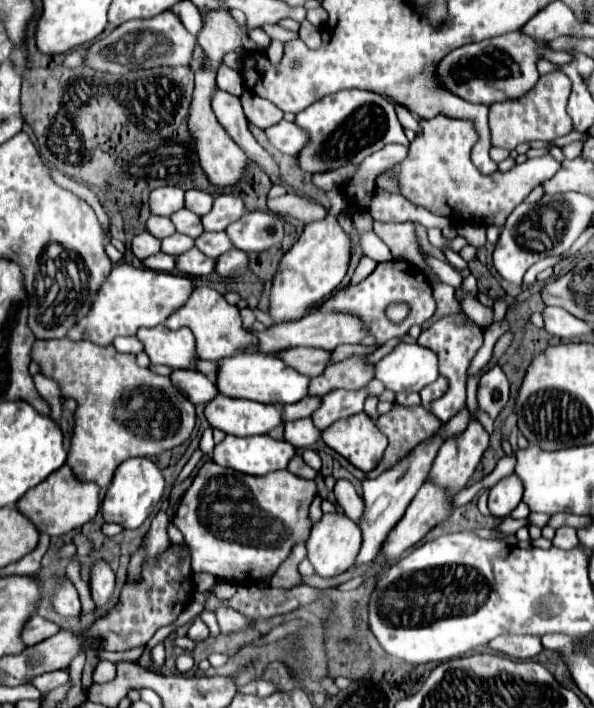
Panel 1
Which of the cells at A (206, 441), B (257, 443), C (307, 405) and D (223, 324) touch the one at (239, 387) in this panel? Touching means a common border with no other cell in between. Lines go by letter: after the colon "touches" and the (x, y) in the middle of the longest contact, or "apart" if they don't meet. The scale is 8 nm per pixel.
A: apart
B: apart
C: touches (296, 402)
D: touches (234, 354)

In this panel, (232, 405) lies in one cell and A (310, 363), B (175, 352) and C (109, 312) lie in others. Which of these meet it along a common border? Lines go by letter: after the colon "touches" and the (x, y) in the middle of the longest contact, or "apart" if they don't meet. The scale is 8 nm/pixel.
A: apart
B: apart
C: apart

